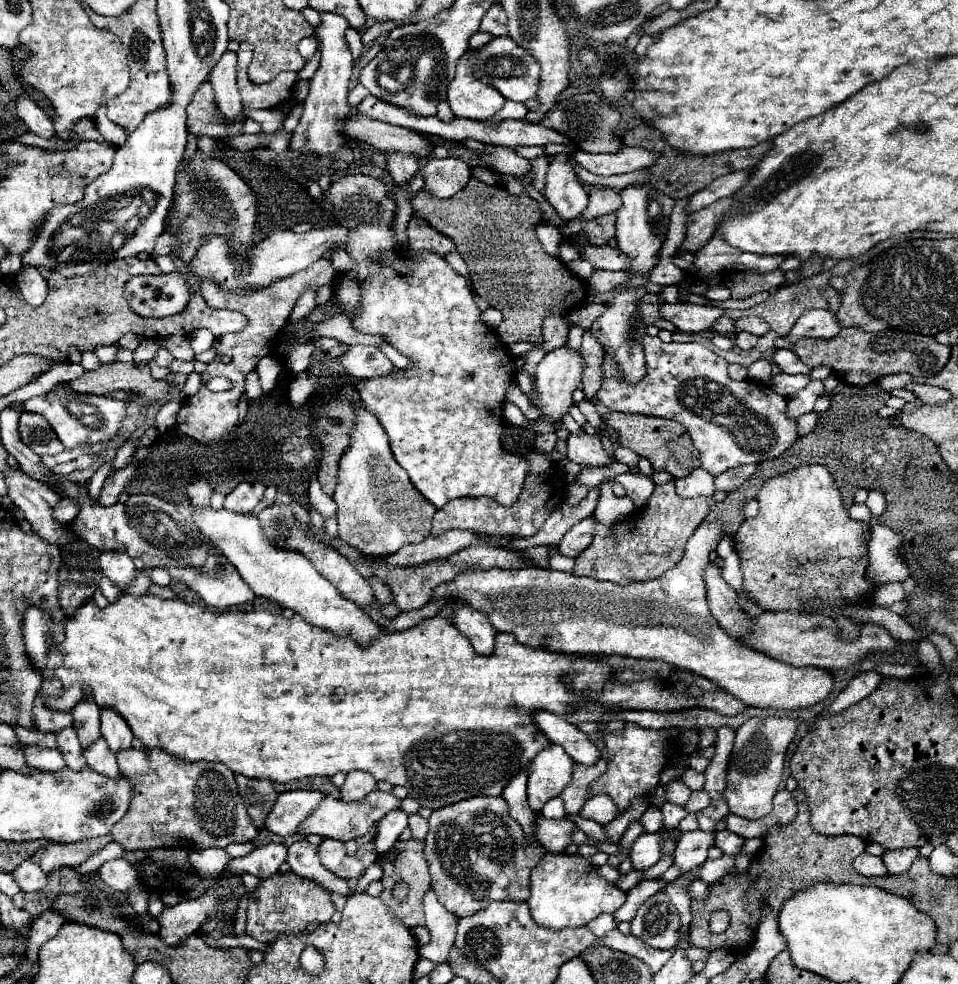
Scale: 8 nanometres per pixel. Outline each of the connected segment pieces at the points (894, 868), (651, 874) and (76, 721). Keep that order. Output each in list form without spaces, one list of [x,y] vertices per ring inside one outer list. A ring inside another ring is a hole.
[[[903,848],[903,850],[885,850],[881,858],[889,874],[903,874],[911,868],[917,856],[919,856],[919,848]]]
[[[662,856],[653,867],[643,872],[643,878],[651,880],[660,877],[673,864],[673,861],[673,856]]]
[[[85,688],[85,698],[77,702],[77,706],[71,710],[73,716],[73,728],[77,730],[77,736],[81,740],[81,746],[87,748],[87,744],[93,744],[101,732],[99,732],[99,706],[89,694],[89,688]]]

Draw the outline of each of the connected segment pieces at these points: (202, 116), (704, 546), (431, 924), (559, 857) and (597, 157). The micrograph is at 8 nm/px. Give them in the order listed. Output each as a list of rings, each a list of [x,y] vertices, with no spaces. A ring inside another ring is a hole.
[[[203,80],[201,88],[191,96],[191,102],[187,106],[187,128],[189,134],[195,136],[207,136],[209,138],[226,138],[240,134],[247,117],[241,117],[235,124],[227,126],[221,122],[221,116],[217,112],[215,98],[209,80]]]
[[[703,522],[691,536],[685,546],[685,554],[681,562],[667,570],[663,576],[651,582],[633,582],[627,586],[579,578],[575,574],[557,572],[551,568],[521,568],[521,570],[467,570],[463,576],[455,578],[451,584],[443,584],[433,592],[433,598],[449,596],[451,600],[465,600],[475,610],[489,616],[491,624],[497,632],[511,632],[515,638],[527,646],[549,646],[555,652],[567,654],[601,654],[601,656],[631,656],[631,658],[647,658],[647,660],[663,660],[675,664],[683,670],[689,670],[697,676],[703,676],[715,682],[719,688],[727,690],[735,698],[739,698],[745,706],[759,708],[775,708],[775,710],[797,710],[809,708],[817,702],[823,702],[831,688],[833,676],[823,668],[797,668],[791,664],[783,664],[779,660],[769,658],[763,652],[743,648],[743,644],[735,644],[707,608],[707,586],[703,580],[705,566],[709,564],[709,552],[723,540],[723,532],[719,532],[719,524],[711,526],[711,522]]]
[[[429,890],[425,894],[425,922],[427,928],[431,932],[431,942],[427,946],[421,946],[421,956],[441,964],[447,960],[449,950],[455,942],[455,934],[457,934],[457,918],[451,916],[451,912],[447,912],[439,902],[433,890]]]
[[[545,854],[531,872],[531,898],[527,900],[531,916],[547,928],[579,928],[599,914],[613,914],[625,904],[627,894],[595,872],[591,858],[579,854]]]
[[[625,146],[617,154],[589,154],[577,150],[573,152],[573,160],[579,162],[591,174],[615,176],[647,168],[647,164],[651,164],[651,152],[643,152],[643,148],[631,148],[631,146]]]

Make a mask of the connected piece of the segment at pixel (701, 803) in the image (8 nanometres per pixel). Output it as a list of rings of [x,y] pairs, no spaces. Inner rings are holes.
[[[699,790],[699,792],[693,792],[691,798],[685,802],[685,810],[687,812],[699,812],[703,808],[707,808],[707,804],[711,802],[711,798],[707,798],[707,792],[705,790]]]

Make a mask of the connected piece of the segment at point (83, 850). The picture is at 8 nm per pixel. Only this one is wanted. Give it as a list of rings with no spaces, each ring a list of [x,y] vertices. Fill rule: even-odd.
[[[103,836],[103,838],[91,838],[79,844],[49,844],[39,848],[31,860],[35,860],[45,874],[51,874],[53,870],[61,868],[61,866],[79,866],[81,862],[85,862],[89,856],[93,856],[95,852],[99,852],[111,838]]]

